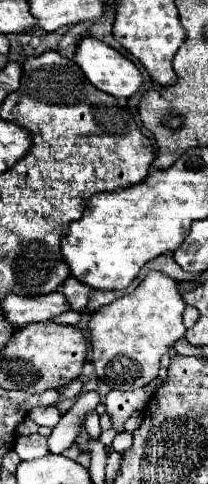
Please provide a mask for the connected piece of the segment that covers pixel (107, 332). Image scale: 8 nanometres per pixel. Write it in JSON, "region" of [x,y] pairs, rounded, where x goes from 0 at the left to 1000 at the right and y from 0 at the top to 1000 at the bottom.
{"region":[[[716,562],[630,607],[447,645],[418,690],[466,781],[534,806],[649,806],[745,785],[774,736],[889,694],[880,640],[889,624],[851,599],[851,583],[774,562]]]}

